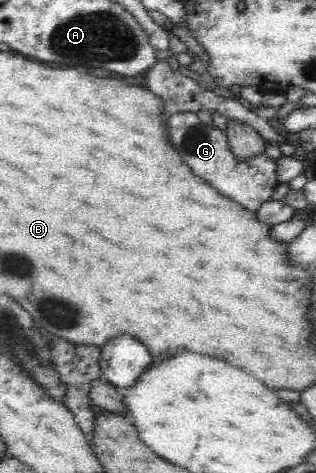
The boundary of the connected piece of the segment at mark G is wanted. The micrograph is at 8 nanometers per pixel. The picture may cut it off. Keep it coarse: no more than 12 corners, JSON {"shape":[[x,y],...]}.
{"shape":[[191,112],[166,118],[167,141],[208,186],[257,210],[275,162],[240,160],[225,132]]}

